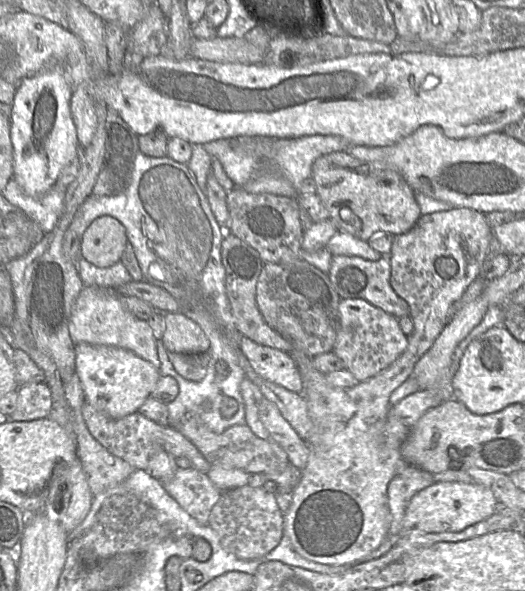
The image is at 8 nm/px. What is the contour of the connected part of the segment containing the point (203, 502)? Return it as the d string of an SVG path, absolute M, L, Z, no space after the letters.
M177 468L174 476L162 485L200 525L208 525L211 510L223 493L214 486L207 474L194 468Z

